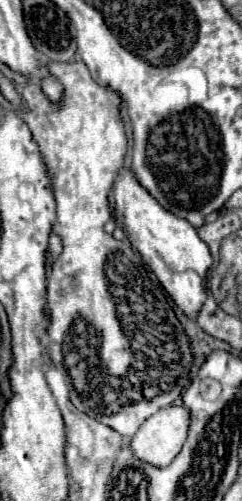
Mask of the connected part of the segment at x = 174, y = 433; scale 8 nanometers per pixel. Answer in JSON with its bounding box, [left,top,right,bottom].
[132,405,190,467]

